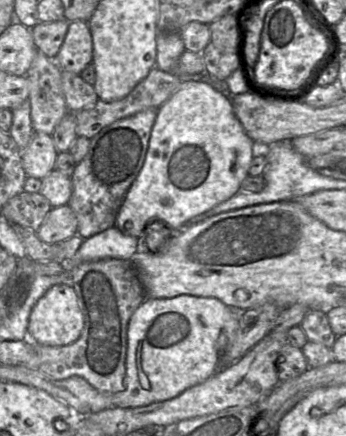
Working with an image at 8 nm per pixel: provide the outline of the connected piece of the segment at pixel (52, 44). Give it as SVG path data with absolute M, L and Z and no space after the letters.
M62 19L54 22L38 23L31 29L35 46L50 59L55 59L67 34L69 22Z

